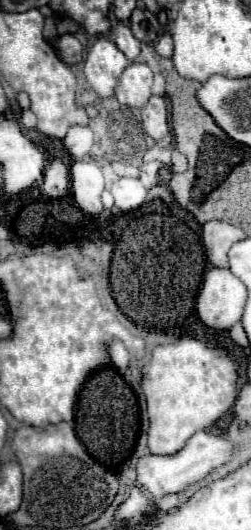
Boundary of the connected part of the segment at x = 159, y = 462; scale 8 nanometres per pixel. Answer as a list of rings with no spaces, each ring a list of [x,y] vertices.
[[[197,432],[195,436],[191,436],[191,440],[183,448],[183,452],[177,452],[175,456],[153,456],[153,454],[143,456],[137,464],[139,484],[155,500],[159,500],[163,494],[181,492],[187,486],[205,480],[213,470],[227,464],[231,460],[231,456],[233,456],[233,442],[225,440],[223,436],[215,436],[211,432]]]

